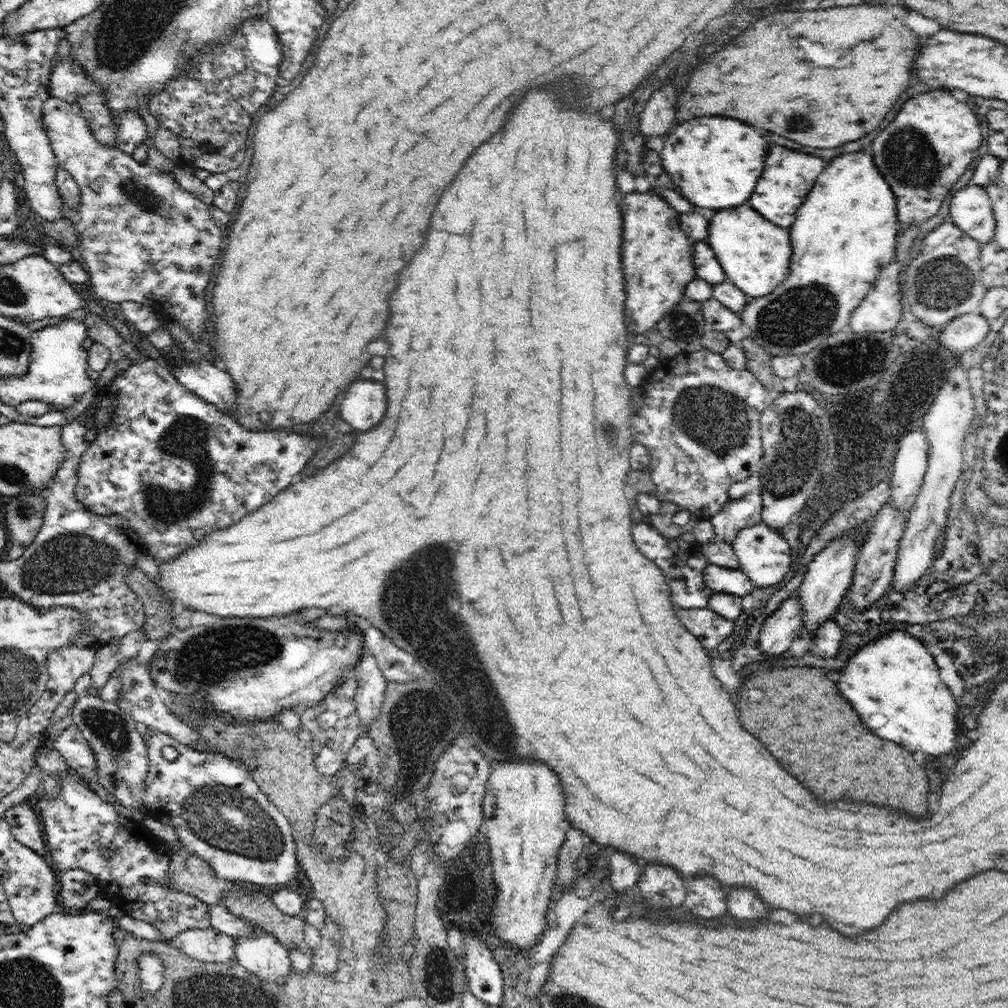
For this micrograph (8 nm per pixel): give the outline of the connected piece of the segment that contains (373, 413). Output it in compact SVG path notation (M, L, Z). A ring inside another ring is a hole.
M352 382L340 404L340 414L356 430L370 430L384 418L386 388L380 382Z

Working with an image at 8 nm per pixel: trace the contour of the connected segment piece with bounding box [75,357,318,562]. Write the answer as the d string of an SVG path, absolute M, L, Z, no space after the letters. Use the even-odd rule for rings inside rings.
M145 357L131 364L130 368L122 374L116 375L112 384L99 393L98 412L94 417L93 426L96 427L97 437L89 442L86 452L79 462L78 478L75 488L76 501L82 503L90 512L100 515L120 515L128 522L128 526L144 543L144 549L156 560L172 560L178 552L194 546L198 540L202 540L206 534L230 526L232 522L238 522L244 514L258 510L263 504L270 502L275 494L282 492L291 486L296 479L301 477L307 462L315 455L318 440L312 440L308 436L300 436L294 432L250 432L242 428L235 418L221 414L212 403L202 399L198 394L186 389L171 373L168 362L162 357L157 361Z

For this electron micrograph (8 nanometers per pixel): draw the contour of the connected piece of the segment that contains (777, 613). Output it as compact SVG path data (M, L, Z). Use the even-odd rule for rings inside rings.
M797 595L783 600L764 622L758 639L761 652L770 656L782 654L790 648L795 638L801 636L803 610Z

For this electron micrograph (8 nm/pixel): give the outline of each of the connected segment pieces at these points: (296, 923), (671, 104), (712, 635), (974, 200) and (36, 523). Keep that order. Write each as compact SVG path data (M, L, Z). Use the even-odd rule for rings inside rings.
M242 889L236 893L225 893L221 904L239 919L260 925L274 935L286 949L296 949L304 942L305 922L296 916L281 912L272 901L270 891L262 894L244 894Z
M664 86L662 90L654 92L652 98L646 102L642 118L640 118L640 132L643 136L658 136L666 138L670 128L676 120L676 90L674 86Z
M675 606L676 616L679 621L696 636L704 648L720 648L718 644L732 634L732 622L712 609L706 608L682 608Z
M970 183L949 196L950 218L978 244L994 241L996 221L985 187Z
M45 489L5 499L3 526L9 539L24 547L34 542L43 523L47 496L48 489Z

